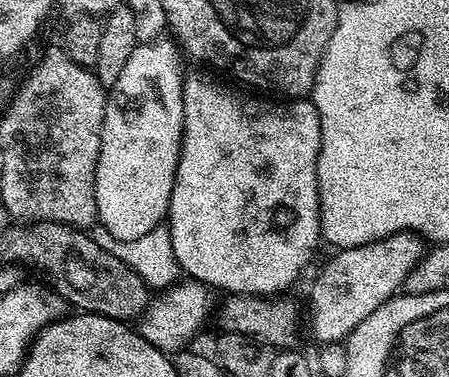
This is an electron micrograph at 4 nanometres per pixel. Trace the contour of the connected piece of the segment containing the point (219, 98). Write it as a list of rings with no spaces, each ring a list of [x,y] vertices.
[[[198,72],[182,81],[182,149],[168,213],[174,257],[189,279],[214,290],[219,288],[222,294],[289,293],[302,267],[313,258],[322,236],[322,218],[318,214],[318,159],[322,145],[318,107],[310,98],[290,98],[282,102],[286,104],[257,100],[221,84],[214,76]]]

